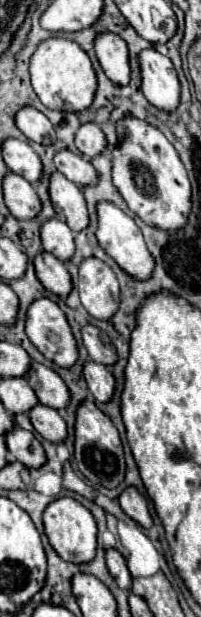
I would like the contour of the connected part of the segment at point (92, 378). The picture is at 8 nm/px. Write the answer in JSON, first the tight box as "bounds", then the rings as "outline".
{"bounds":[84,362,116,402],"outline":[[[88,362],[84,366],[84,376],[86,376],[88,388],[90,388],[92,396],[96,398],[96,402],[110,402],[110,398],[114,394],[114,386],[116,386],[112,372],[102,364]]]}

